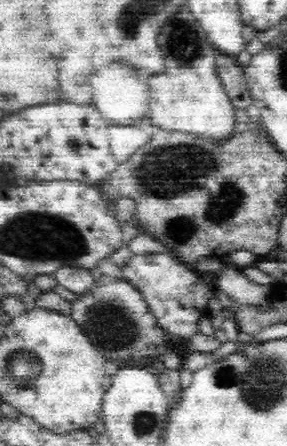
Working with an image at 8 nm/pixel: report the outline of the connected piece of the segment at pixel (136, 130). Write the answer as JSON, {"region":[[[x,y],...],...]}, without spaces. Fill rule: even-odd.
{"region":[[[149,113],[135,120],[134,125],[113,125],[108,123],[107,133],[110,140],[111,152],[118,161],[125,161],[127,156],[141,145],[144,145],[151,137],[155,124]]]}

